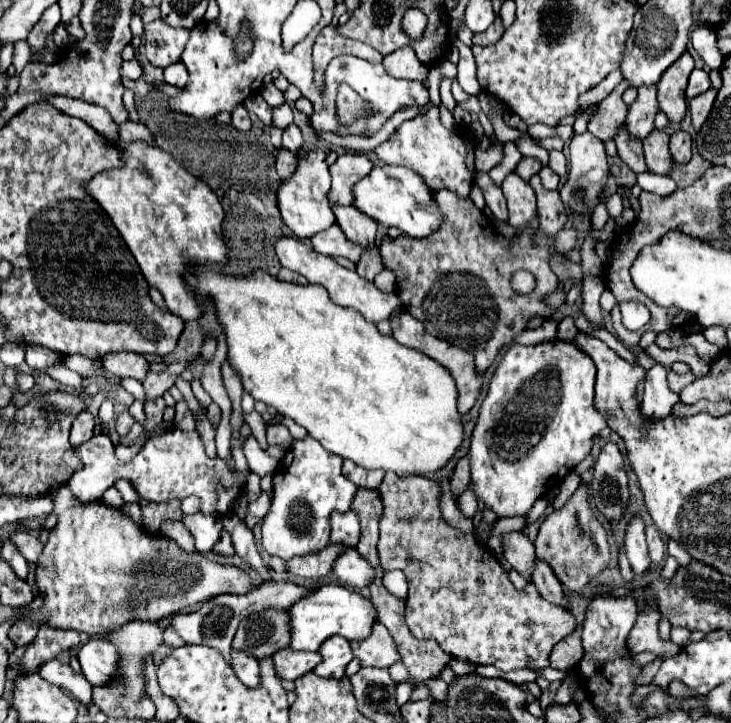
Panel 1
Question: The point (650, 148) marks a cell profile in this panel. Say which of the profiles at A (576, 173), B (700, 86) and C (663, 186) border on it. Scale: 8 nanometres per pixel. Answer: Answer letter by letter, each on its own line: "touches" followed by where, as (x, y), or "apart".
A: apart
B: apart
C: touches (659, 173)

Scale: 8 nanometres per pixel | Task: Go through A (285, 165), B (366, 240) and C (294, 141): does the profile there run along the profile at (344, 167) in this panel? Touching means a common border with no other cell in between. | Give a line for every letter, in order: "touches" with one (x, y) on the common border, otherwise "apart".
A: apart
B: touches (341, 203)
C: apart

